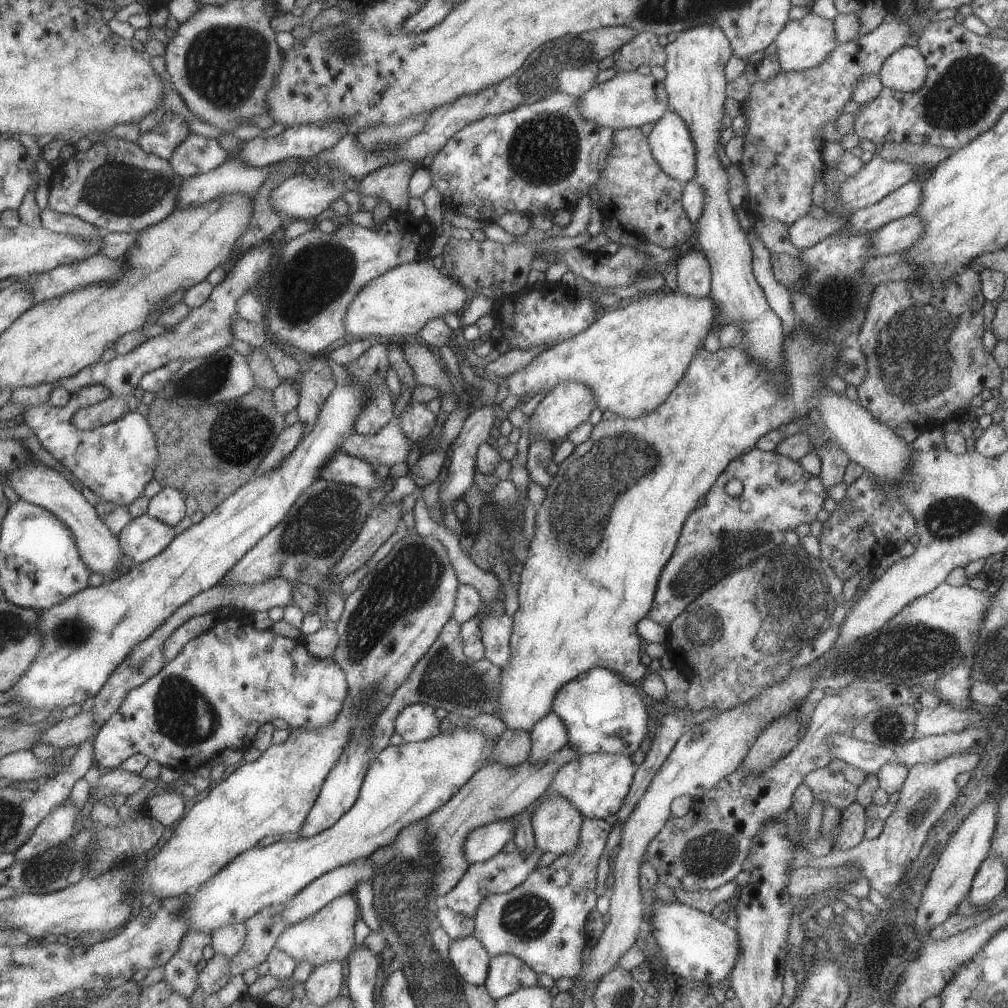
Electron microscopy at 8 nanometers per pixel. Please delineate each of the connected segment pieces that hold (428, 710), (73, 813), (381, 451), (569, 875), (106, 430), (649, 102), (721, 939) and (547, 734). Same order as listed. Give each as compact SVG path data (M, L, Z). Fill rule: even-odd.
M413 703L401 708L394 720L394 729L402 737L403 743L429 740L440 733L440 721L435 717L434 708L425 703Z
M69 797L51 809L35 826L31 836L14 852L16 860L35 860L53 845L61 844L73 831L74 821L81 817L77 806Z
M401 383L399 396L390 398L393 415L381 430L377 430L371 436L361 436L361 434L351 432L351 436L347 436L341 442L339 450L359 460L365 460L372 466L381 464L391 467L393 464L405 462L410 450L410 441L399 426L399 414L410 402L411 388L413 388L411 384Z
M583 818L579 842L573 854L557 857L546 868L536 867L525 880L509 892L491 894L481 900L471 917L474 922L472 936L485 948L490 958L499 954L511 954L519 958L525 966L529 966L535 974L546 974L554 980L560 977L577 978L583 965L583 950L589 940L584 930L587 916L596 908L598 897L595 895L597 864L611 830L612 827L604 820Z
M90 384L71 393L69 401L62 407L43 403L26 408L22 413L22 422L81 486L86 486L108 503L122 507L141 496L145 484L153 479L158 448L148 421L136 411L127 412L116 421L92 429L81 430L72 423L73 414L87 405L105 400L109 393L109 389L100 384Z
M618 72L605 82L594 84L578 98L581 114L597 126L613 130L636 128L642 124L655 122L668 109L668 98L664 84L655 80L652 75L639 72Z
M656 900L649 904L648 939L653 938L657 948L665 956L665 966L681 978L699 981L707 987L715 987L721 980L733 972L733 964L739 954L737 932L711 918L709 914L701 913L678 901L661 902Z
M553 711L547 712L541 720L533 724L529 732L529 762L547 760L553 752L561 750L567 744L567 732L563 722Z

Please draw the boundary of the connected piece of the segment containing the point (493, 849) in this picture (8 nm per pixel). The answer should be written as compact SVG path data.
M510 819L491 822L471 830L465 836L461 850L469 863L481 863L501 852L509 840L513 840L513 822Z

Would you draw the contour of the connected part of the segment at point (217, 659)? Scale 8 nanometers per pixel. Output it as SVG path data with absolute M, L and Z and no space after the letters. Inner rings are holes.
M229 616L227 618L218 619L215 624L199 636L194 636L185 643L185 646L170 661L167 661L157 674L149 677L141 686L131 689L125 695L124 700L119 708L96 730L92 747L94 750L95 765L108 766L112 769L119 768L121 762L129 758L132 754L140 752L147 756L148 760L155 760L160 766L165 766L179 772L187 770L195 770L204 764L207 764L212 758L225 749L243 750L245 747L253 743L255 732L261 724L271 722L273 718L281 718L288 724L288 729L307 728L307 730L317 730L317 728L327 728L327 724L331 724L333 720L337 720L335 716L339 714L343 700L347 696L347 684L342 670L334 663L332 658L315 658L311 656L304 643L301 640L291 640L290 638L277 636L268 628L266 630L257 630L253 627L248 618L240 616Z

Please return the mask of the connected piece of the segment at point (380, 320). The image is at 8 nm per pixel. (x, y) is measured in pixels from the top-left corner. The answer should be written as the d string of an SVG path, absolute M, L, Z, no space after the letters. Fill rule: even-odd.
M432 261L405 263L370 280L357 293L345 311L344 336L398 341L405 335L418 334L431 319L441 319L448 312L459 315L467 297L468 291L436 268Z

